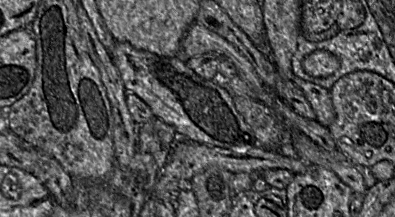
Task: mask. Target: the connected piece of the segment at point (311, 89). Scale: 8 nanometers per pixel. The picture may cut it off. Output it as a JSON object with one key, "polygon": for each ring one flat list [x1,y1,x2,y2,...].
{"polygon":[[293,75,291,81,303,92,316,114,316,121,328,127,335,119,330,92,321,86]]}

